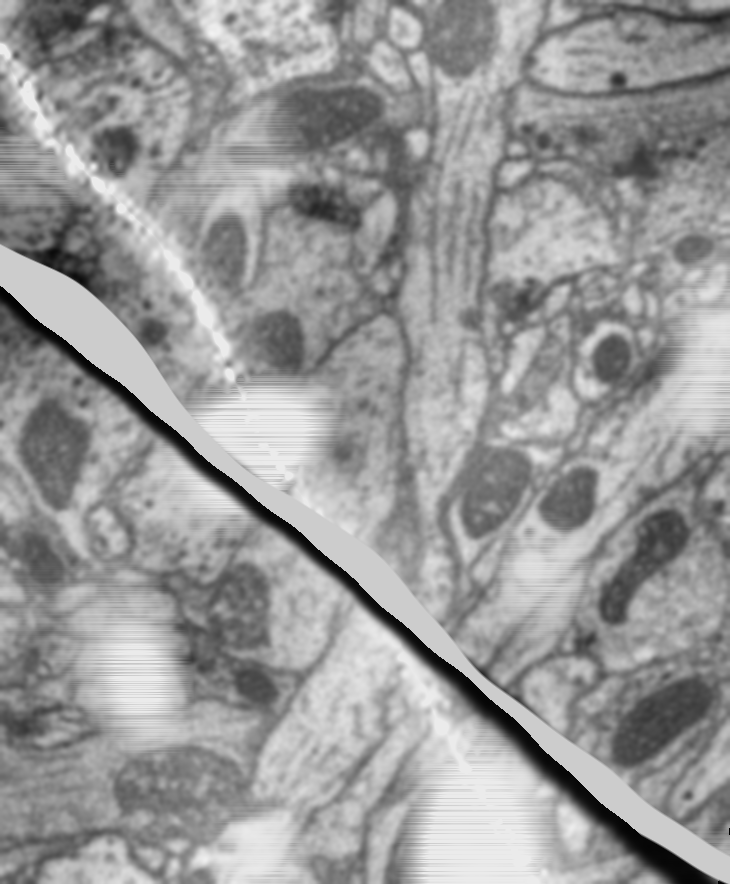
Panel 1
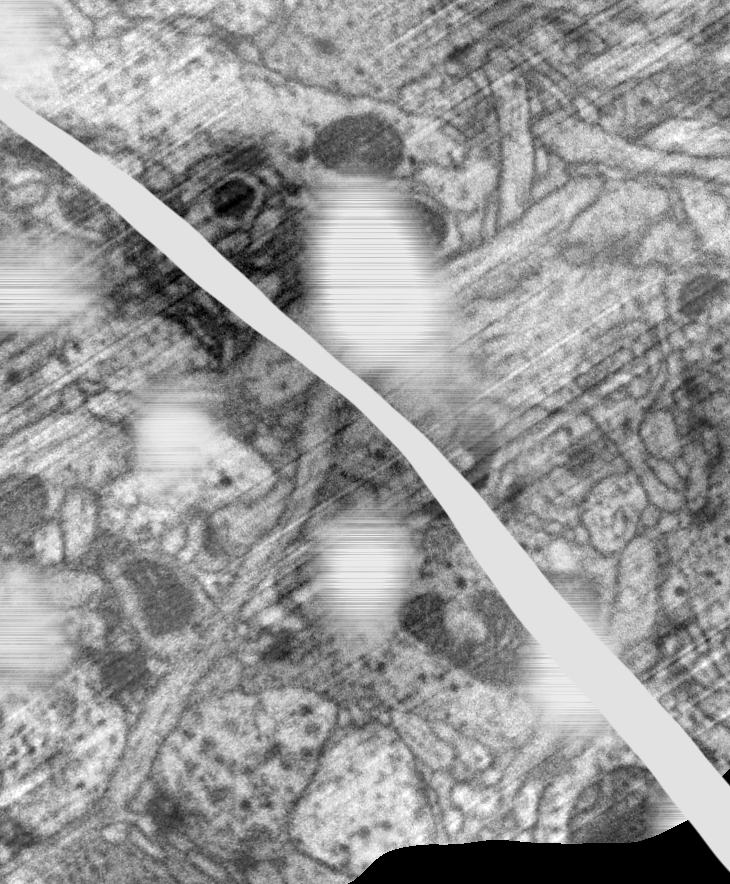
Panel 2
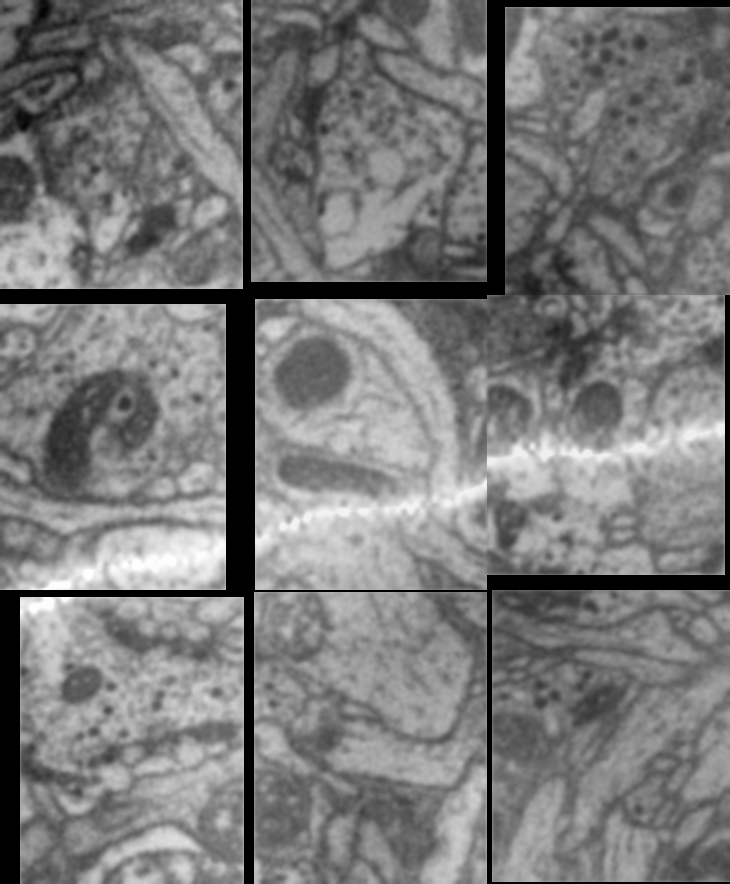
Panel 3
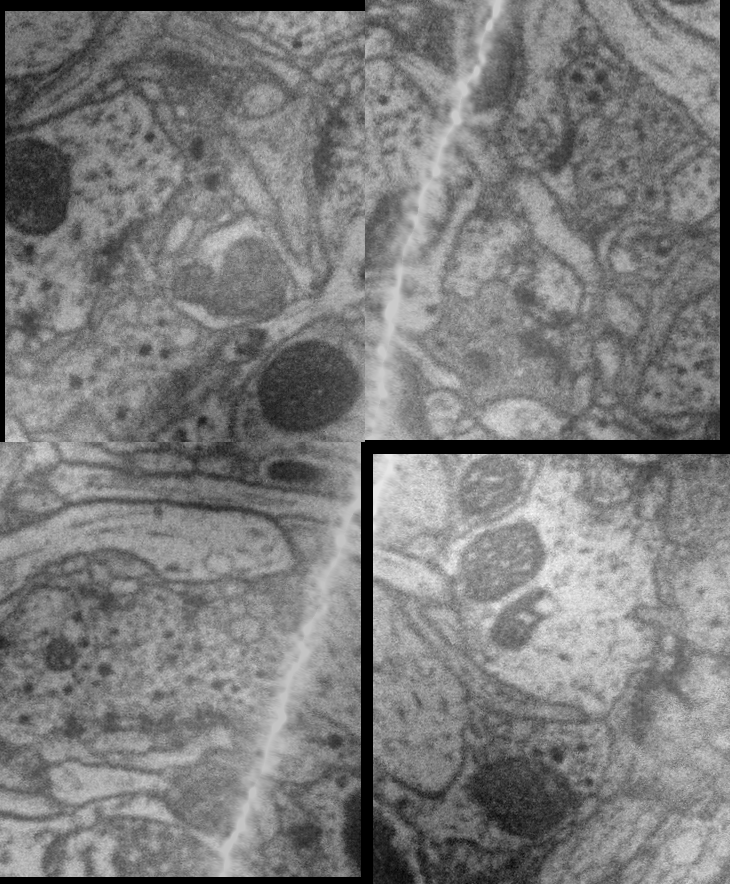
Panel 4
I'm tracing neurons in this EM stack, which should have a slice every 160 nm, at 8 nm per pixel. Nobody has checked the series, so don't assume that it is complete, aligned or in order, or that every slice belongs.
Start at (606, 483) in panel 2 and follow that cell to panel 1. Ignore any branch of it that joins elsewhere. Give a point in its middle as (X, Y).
(101, 523)

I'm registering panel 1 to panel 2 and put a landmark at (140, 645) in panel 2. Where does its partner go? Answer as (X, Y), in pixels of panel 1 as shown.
(285, 73)

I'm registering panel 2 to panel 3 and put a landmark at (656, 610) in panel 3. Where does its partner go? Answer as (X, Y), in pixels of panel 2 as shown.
(492, 9)

